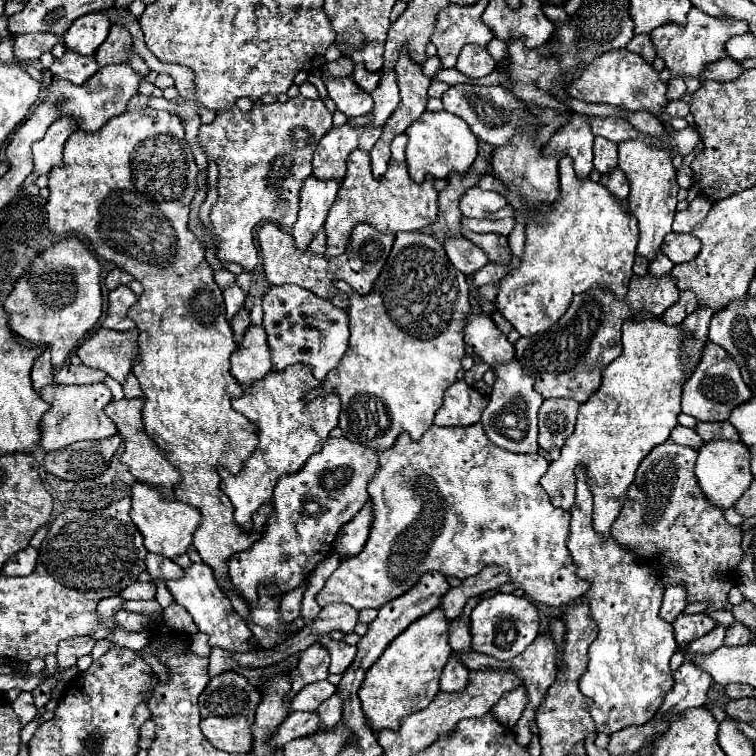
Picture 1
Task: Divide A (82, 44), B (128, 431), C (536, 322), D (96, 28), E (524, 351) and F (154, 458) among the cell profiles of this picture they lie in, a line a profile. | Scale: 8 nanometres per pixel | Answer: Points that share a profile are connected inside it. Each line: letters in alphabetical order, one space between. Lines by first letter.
A D
B F
C
E

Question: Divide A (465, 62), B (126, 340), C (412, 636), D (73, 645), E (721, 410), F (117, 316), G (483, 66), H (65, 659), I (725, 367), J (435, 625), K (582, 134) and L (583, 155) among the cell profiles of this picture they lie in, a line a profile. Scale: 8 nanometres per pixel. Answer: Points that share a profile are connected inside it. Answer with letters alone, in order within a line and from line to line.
A G
B
C J
D H
E I
F
K L

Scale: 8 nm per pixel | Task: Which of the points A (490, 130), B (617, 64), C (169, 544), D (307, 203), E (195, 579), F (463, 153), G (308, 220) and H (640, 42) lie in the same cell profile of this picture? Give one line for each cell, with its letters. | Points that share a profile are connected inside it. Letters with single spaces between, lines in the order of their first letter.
A
B
C
D G
E
F
H

